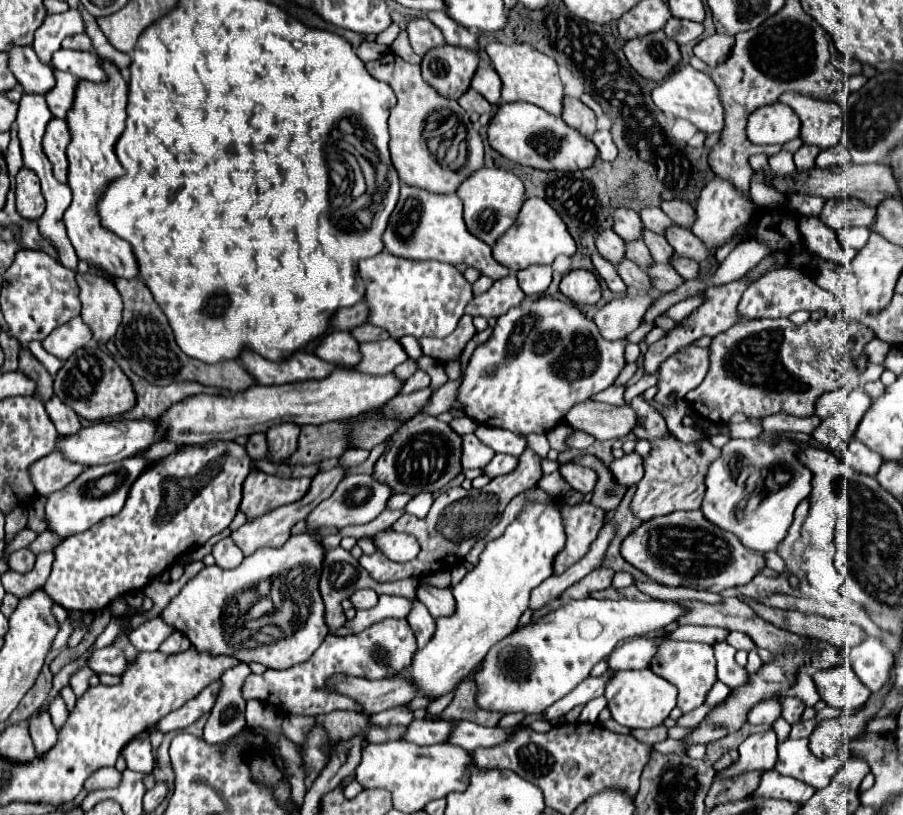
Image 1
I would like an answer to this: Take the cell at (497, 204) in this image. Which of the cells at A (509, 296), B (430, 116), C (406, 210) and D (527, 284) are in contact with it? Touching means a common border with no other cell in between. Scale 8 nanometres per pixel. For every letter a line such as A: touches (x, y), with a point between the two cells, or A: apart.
A: apart
B: touches (466, 177)
C: touches (466, 225)
D: apart

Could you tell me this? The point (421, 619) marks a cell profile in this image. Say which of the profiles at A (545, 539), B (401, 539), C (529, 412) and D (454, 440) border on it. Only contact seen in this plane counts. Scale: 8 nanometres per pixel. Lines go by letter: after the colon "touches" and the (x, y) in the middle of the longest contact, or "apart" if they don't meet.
A: touches (431, 638)
B: apart
C: apart
D: apart

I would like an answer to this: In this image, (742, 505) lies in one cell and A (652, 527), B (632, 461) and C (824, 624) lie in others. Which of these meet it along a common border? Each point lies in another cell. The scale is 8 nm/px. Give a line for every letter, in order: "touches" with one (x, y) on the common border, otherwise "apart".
A: touches (730, 532)
B: apart
C: apart

